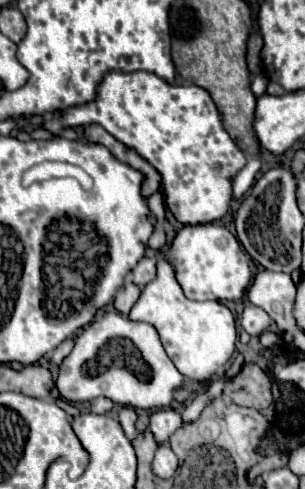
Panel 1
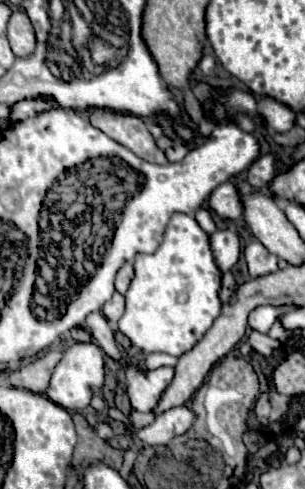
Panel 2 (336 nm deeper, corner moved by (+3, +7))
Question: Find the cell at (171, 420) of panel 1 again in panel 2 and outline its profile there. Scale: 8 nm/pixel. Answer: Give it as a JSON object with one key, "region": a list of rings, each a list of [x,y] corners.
{"region":[[[129,366],[123,372],[127,380],[127,394],[131,406],[137,412],[151,412],[161,398],[161,392],[173,378],[173,368],[159,368],[151,372],[141,372],[137,366]]]}

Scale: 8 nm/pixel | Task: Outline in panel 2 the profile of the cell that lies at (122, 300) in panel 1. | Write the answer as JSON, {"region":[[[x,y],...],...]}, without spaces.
{"region":[[[115,292],[111,296],[111,300],[107,300],[103,304],[103,314],[111,324],[115,324],[123,316],[123,312],[125,312],[125,298],[119,292]]]}

